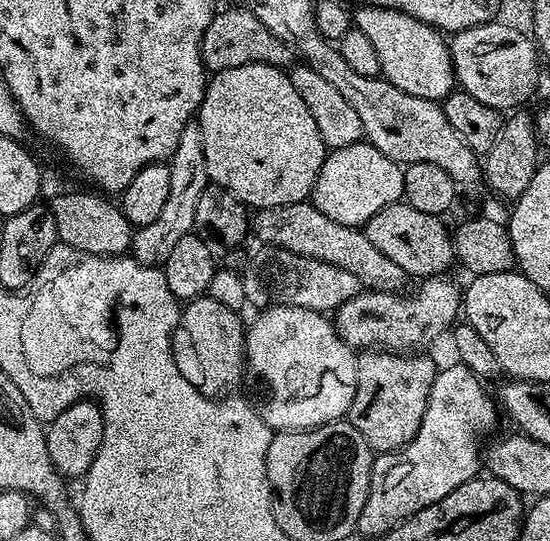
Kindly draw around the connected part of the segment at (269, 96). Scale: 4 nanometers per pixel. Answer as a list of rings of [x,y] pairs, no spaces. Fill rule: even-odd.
[[[241,64],[214,71],[210,75],[197,121],[205,144],[207,177],[216,186],[224,186],[248,208],[268,210],[274,206],[297,204],[310,199],[317,172],[329,153],[317,132],[317,123],[305,108],[305,100],[297,96],[291,75],[286,69],[269,64]]]

